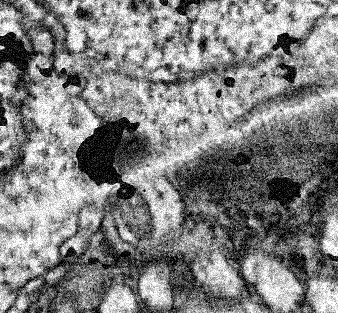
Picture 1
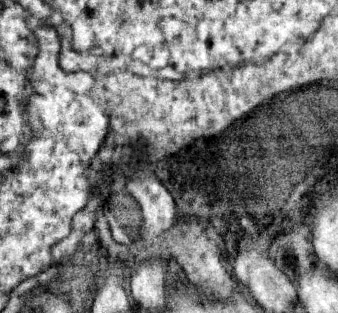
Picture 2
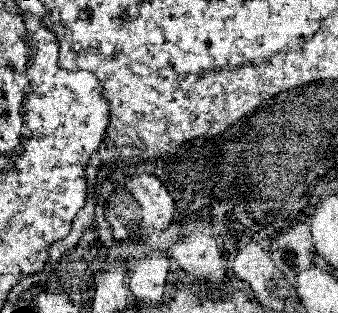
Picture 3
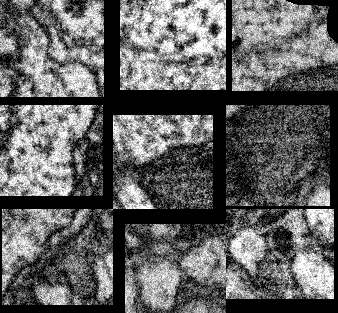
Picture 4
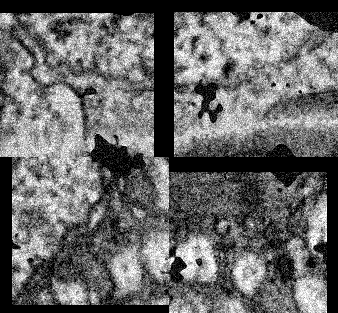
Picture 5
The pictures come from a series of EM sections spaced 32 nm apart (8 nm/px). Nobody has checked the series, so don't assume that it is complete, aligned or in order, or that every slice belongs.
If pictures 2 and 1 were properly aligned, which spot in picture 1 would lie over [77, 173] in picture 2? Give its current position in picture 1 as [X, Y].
[70, 176]

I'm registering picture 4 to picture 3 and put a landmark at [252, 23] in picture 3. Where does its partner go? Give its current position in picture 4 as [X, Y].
[258, 9]

